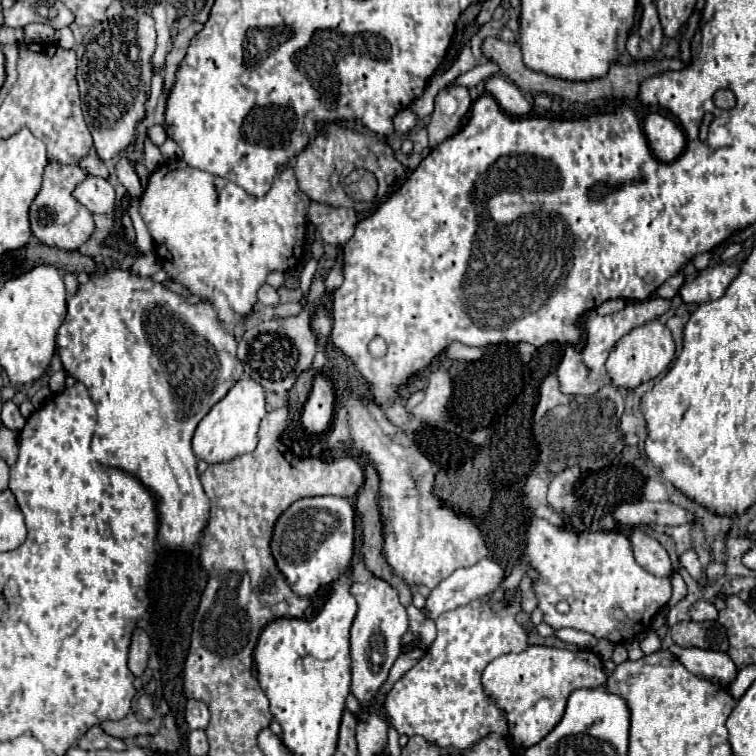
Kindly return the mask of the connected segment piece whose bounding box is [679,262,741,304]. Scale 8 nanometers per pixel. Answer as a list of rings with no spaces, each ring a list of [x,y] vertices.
[[[719,262],[715,268],[703,270],[693,282],[683,284],[681,290],[679,290],[679,296],[687,304],[717,300],[725,294],[727,286],[739,274],[739,268],[741,268],[741,262],[733,262],[733,264]]]

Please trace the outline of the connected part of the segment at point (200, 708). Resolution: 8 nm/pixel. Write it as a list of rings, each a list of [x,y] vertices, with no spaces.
[[[189,700],[185,706],[185,720],[191,730],[195,728],[205,728],[209,724],[209,710],[203,702],[199,700]]]

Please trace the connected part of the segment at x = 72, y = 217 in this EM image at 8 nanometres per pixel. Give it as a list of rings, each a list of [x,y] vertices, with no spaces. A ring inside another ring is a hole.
[[[59,162],[47,164],[43,174],[43,186],[29,208],[31,232],[41,244],[55,246],[61,250],[77,250],[81,244],[89,240],[89,236],[95,230],[93,214],[73,198],[75,186],[85,178],[87,178],[87,170],[83,170],[81,166],[65,166]]]

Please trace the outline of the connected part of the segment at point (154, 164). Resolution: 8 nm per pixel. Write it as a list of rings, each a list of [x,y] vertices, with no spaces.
[[[145,138],[145,156],[143,156],[143,164],[147,166],[149,172],[157,170],[161,164],[163,164],[163,156],[159,152],[159,148],[155,144],[151,144],[147,138]]]

